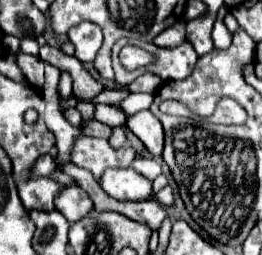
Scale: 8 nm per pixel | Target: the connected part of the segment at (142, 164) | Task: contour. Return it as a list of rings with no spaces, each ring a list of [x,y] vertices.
[[[134,159],[134,163],[132,163],[132,167],[140,173],[140,175],[144,175],[146,179],[156,179],[160,173],[162,173],[162,167],[154,161],[154,159]]]

